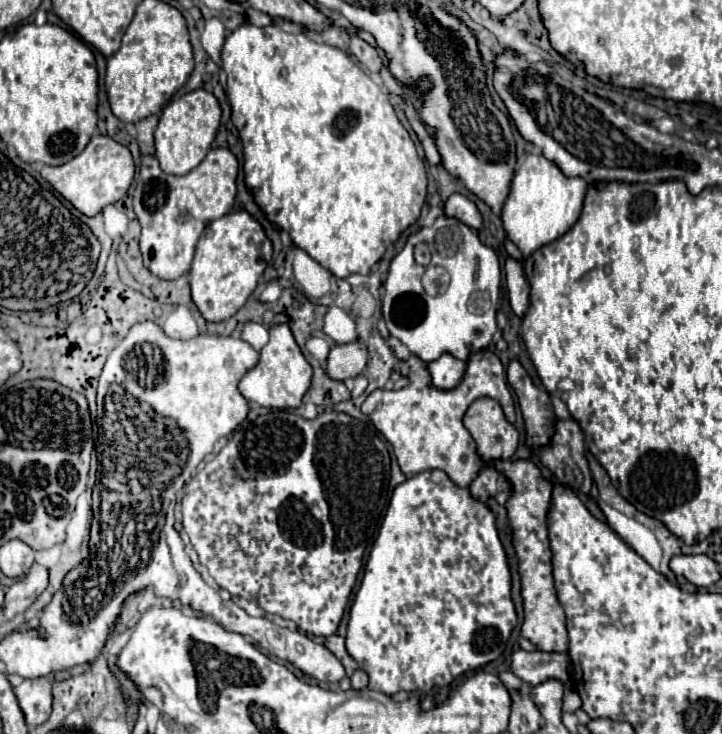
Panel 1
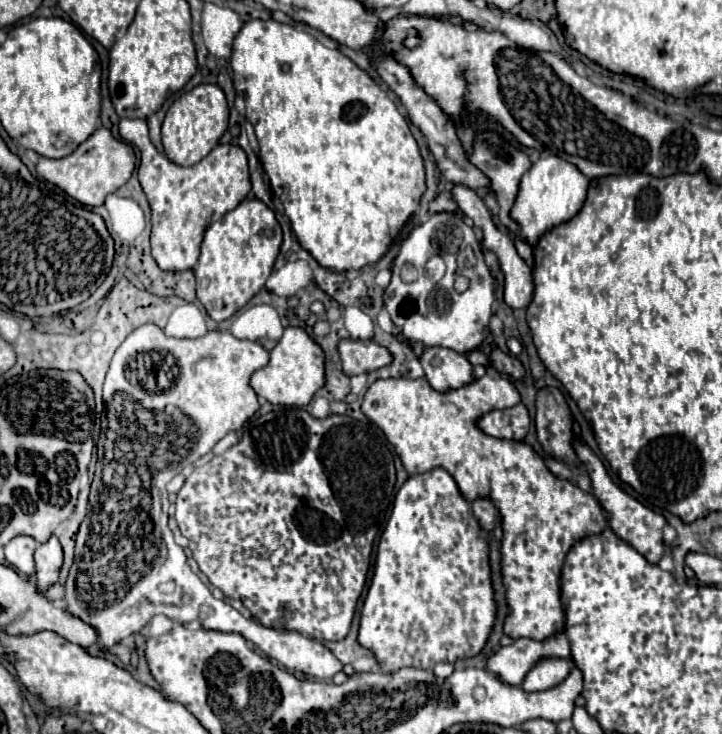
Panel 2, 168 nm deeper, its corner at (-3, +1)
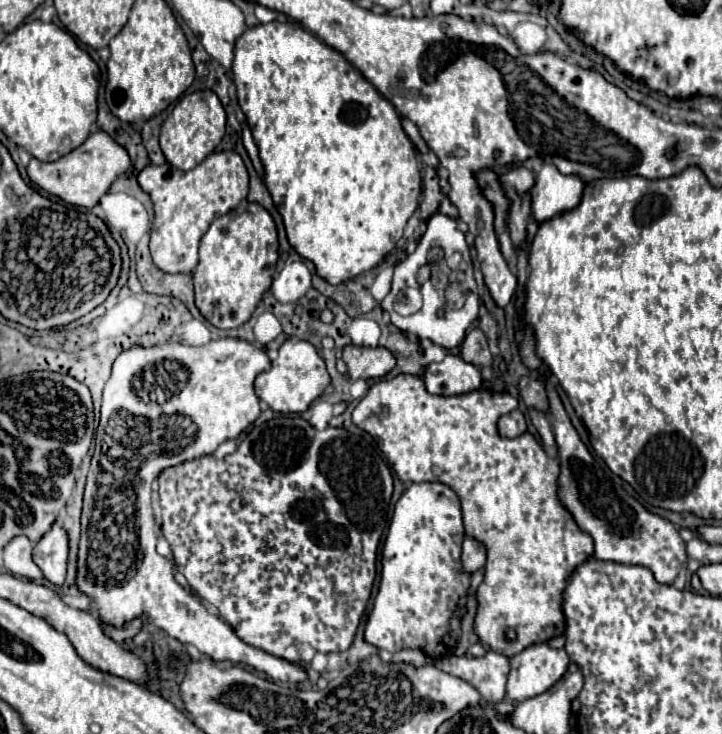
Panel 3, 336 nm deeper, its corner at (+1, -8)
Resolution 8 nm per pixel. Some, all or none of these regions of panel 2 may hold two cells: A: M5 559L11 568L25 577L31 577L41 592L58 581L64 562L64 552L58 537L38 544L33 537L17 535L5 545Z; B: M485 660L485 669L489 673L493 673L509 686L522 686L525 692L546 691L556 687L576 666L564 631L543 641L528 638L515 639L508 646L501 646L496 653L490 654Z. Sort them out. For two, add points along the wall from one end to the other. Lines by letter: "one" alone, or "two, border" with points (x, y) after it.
A: two, border (38, 544), (33, 552), (35, 569), (32, 576)
B: two, border (570, 656), (544, 656), (524, 675), (522, 685)

